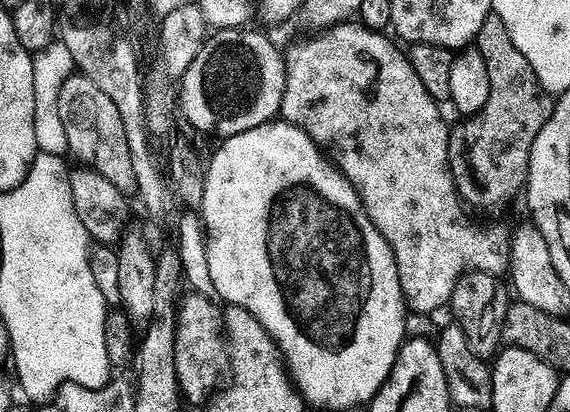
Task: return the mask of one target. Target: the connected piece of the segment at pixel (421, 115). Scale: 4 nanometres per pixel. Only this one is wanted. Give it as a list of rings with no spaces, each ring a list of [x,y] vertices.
[[[354,20],[312,33],[315,33],[312,37],[295,41],[285,49],[287,78],[279,108],[282,120],[305,130],[359,192],[369,219],[393,251],[403,300],[410,312],[434,314],[434,309],[442,305],[444,308],[450,302],[464,274],[459,269],[463,263],[458,255],[452,250],[444,252],[442,243],[434,241],[439,239],[433,226],[433,171],[443,167],[444,159],[449,159],[449,125],[439,114],[440,106],[421,87],[421,79],[417,79],[406,52],[399,50],[400,46],[390,36],[387,38]]]

